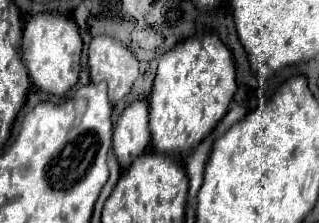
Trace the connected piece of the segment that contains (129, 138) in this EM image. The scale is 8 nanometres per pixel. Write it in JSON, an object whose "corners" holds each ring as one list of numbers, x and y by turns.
{"corners":[[134,102,118,118,118,128,114,126,112,148,122,170,126,170,134,158,138,158,150,142,148,130,148,104]]}

